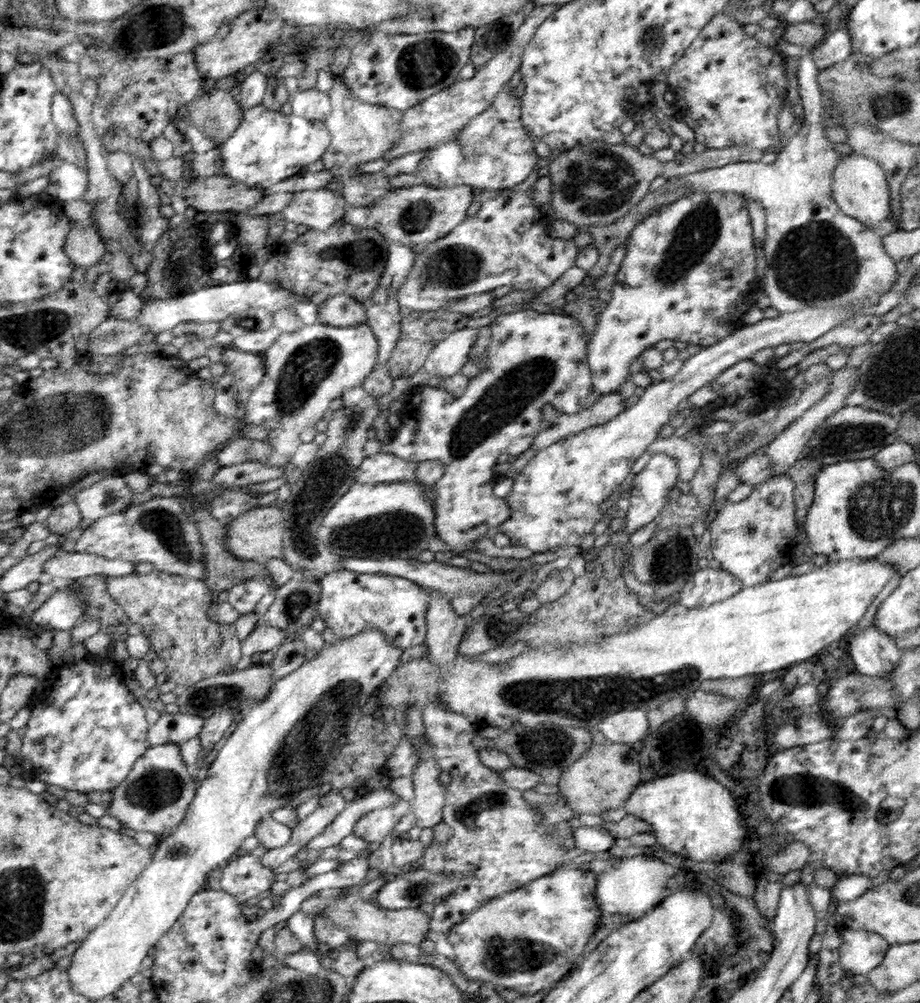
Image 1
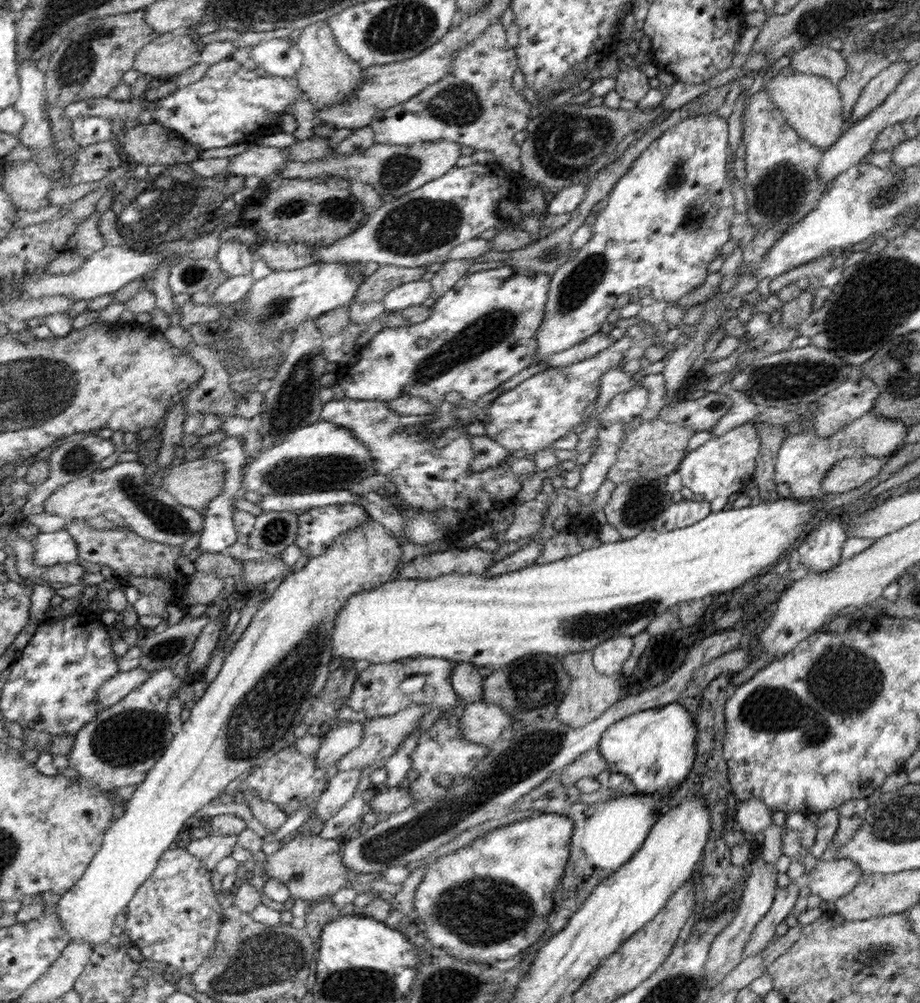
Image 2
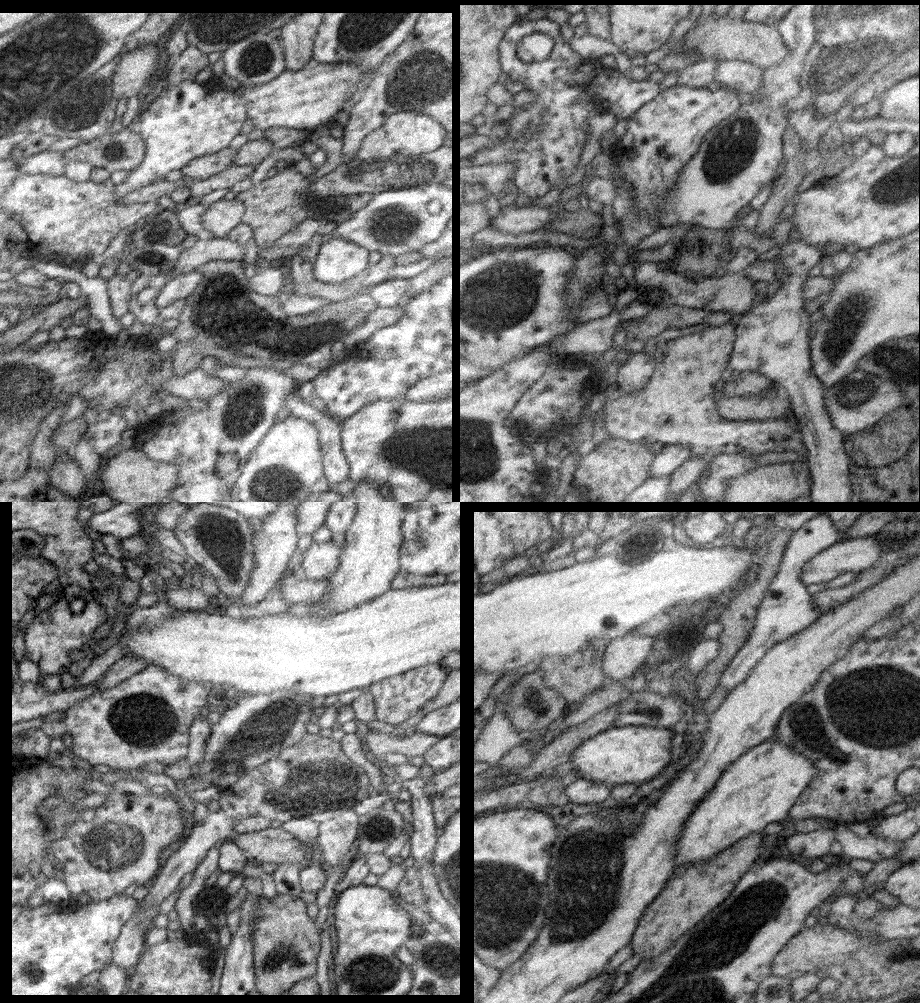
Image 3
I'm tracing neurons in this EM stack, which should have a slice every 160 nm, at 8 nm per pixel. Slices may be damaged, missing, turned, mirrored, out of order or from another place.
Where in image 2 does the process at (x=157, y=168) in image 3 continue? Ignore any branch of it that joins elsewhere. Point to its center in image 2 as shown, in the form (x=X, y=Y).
(x=235, y=102)

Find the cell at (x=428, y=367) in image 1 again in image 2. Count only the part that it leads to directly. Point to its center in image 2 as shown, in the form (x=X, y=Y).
(x=414, y=294)

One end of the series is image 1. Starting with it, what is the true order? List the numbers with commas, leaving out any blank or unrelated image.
1, 2, 3

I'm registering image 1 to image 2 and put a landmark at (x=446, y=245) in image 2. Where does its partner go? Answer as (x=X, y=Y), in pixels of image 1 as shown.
(x=478, y=291)

